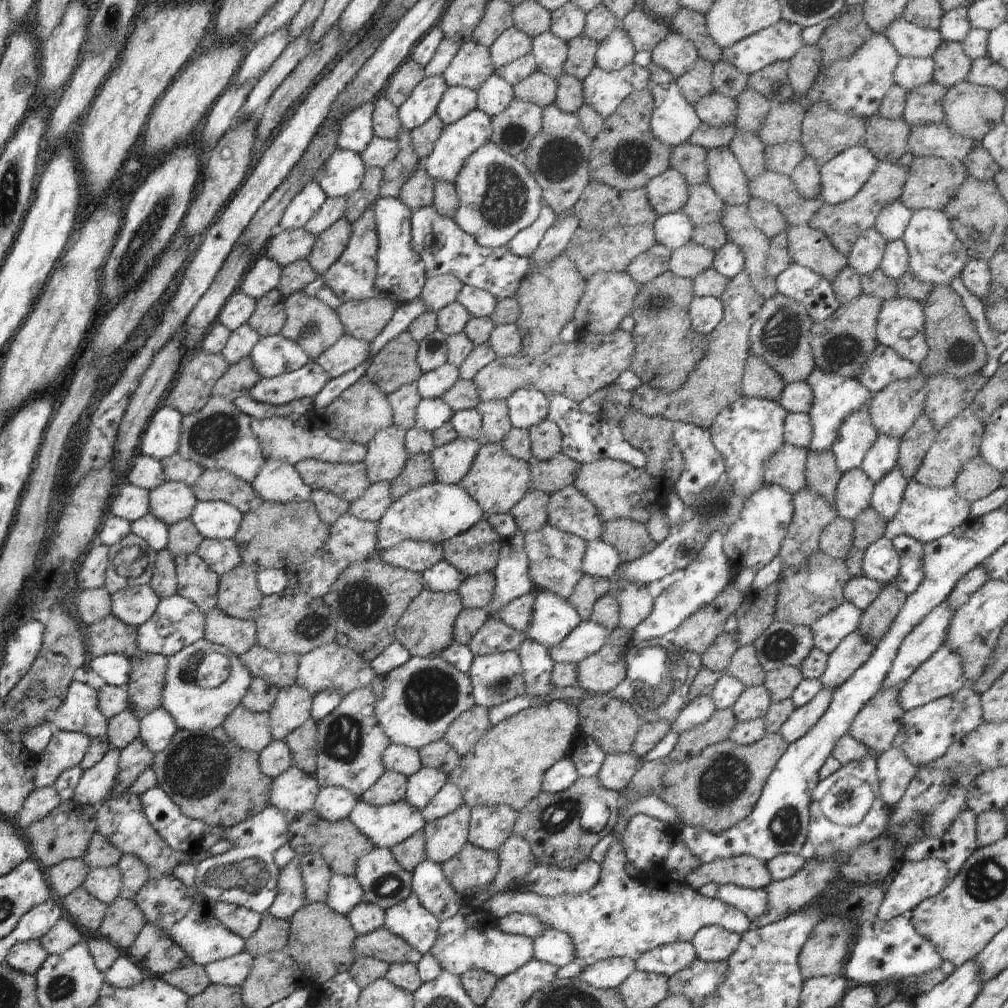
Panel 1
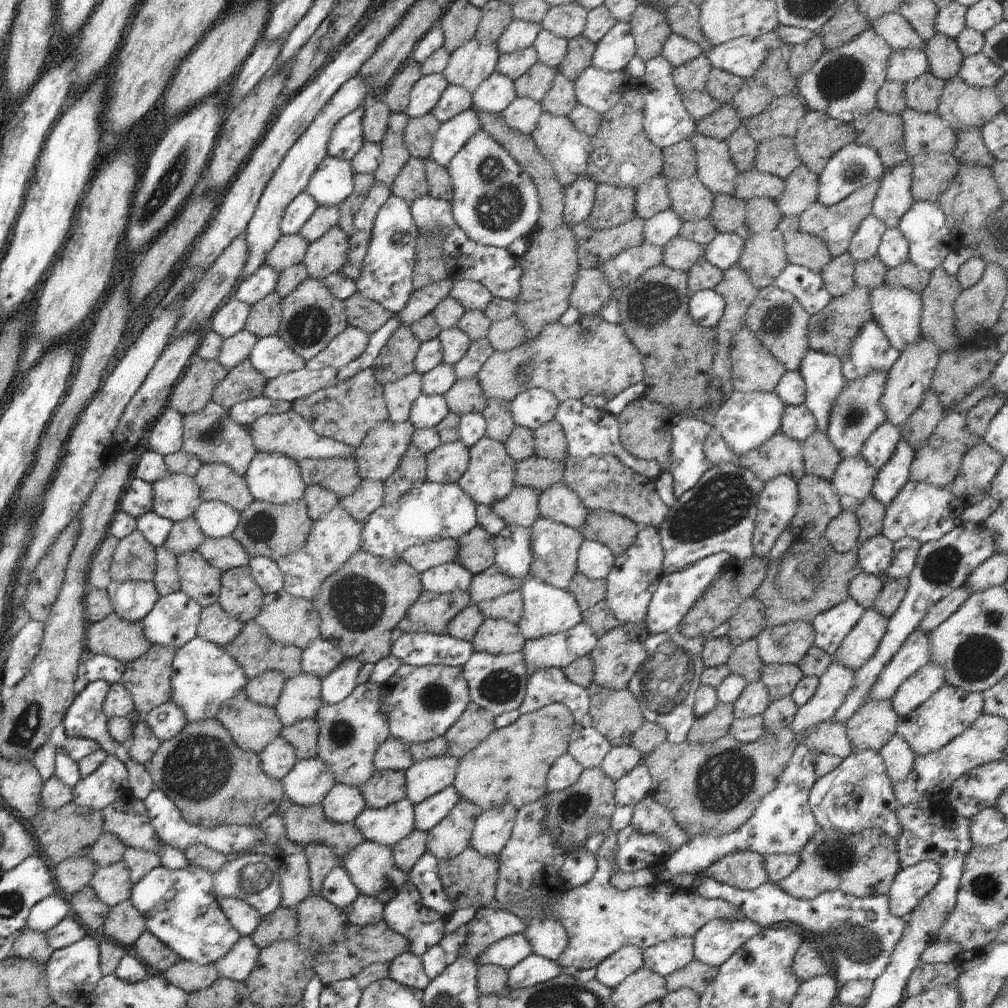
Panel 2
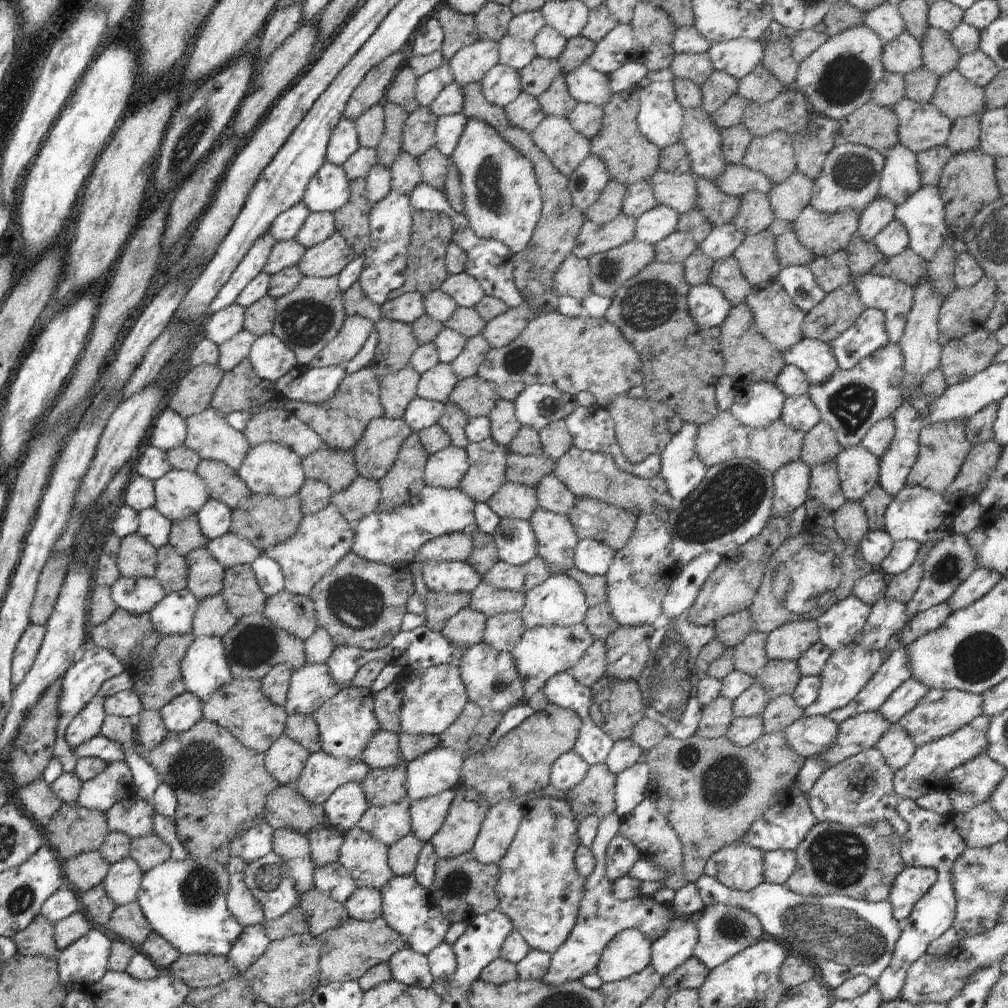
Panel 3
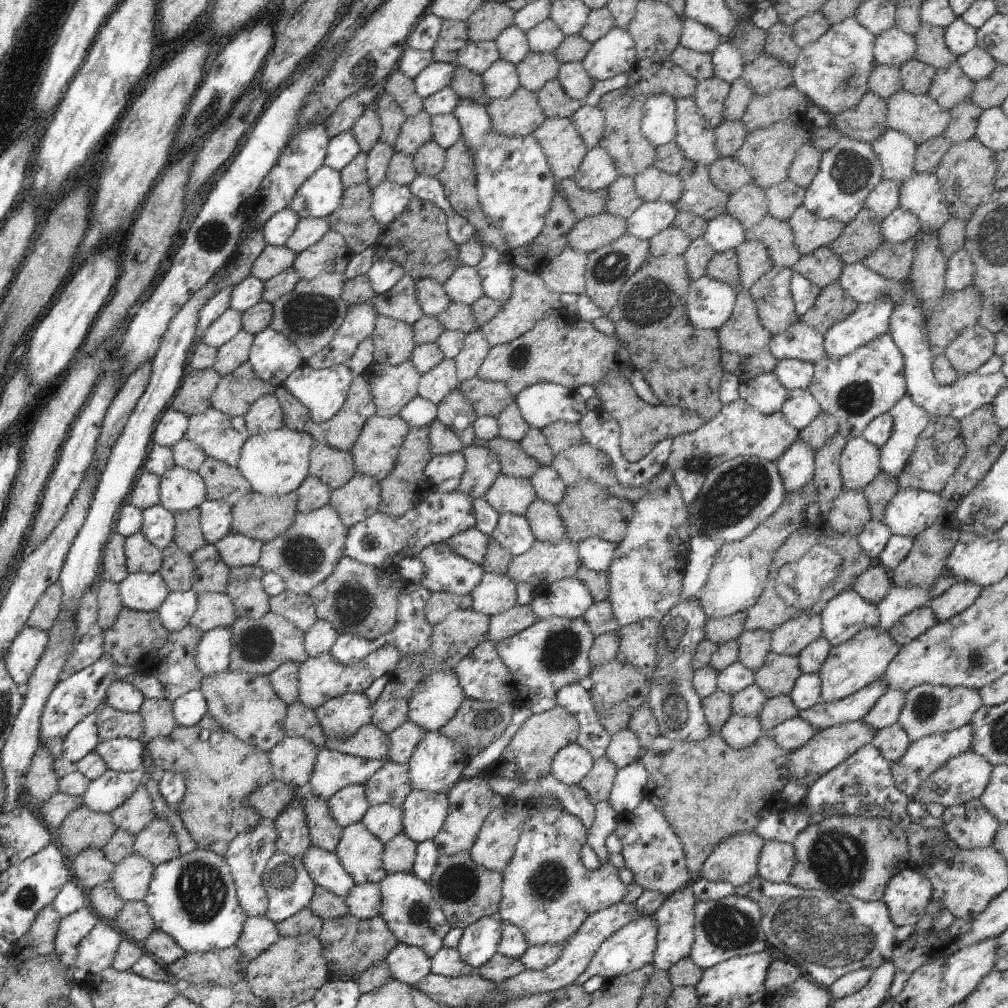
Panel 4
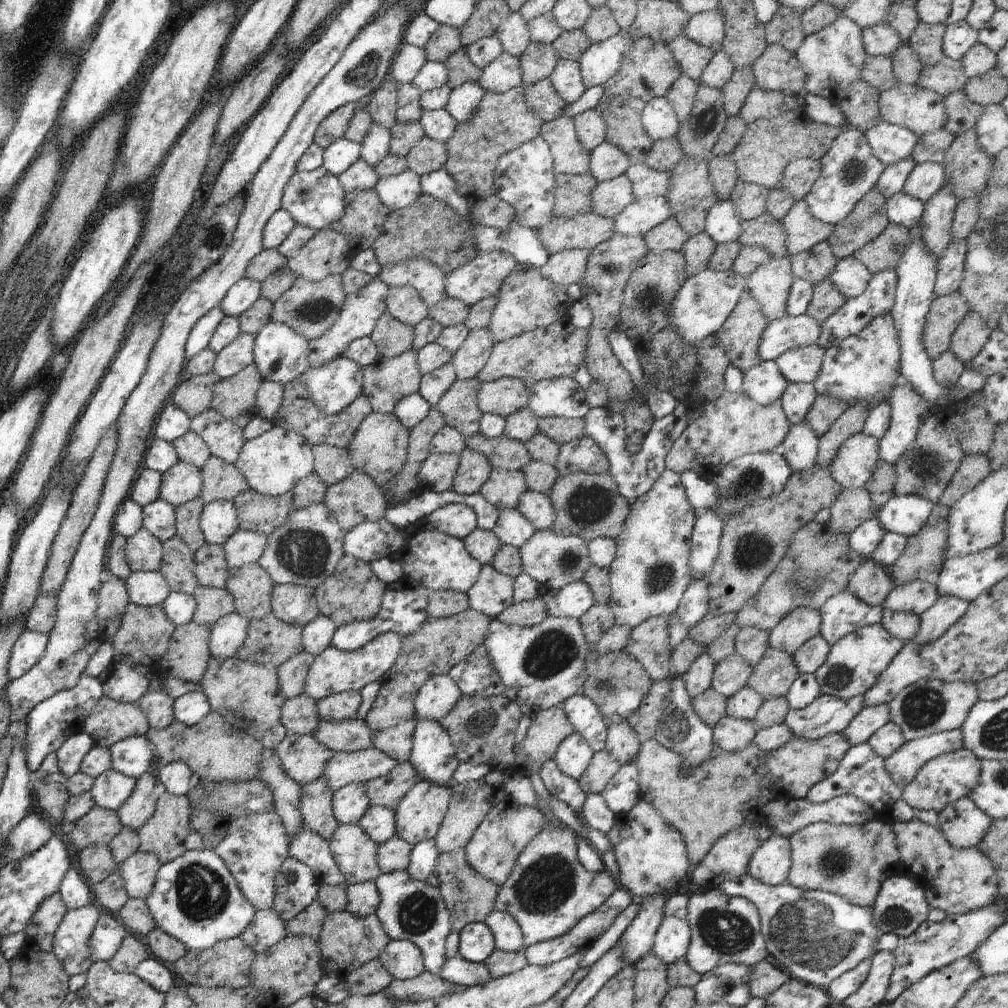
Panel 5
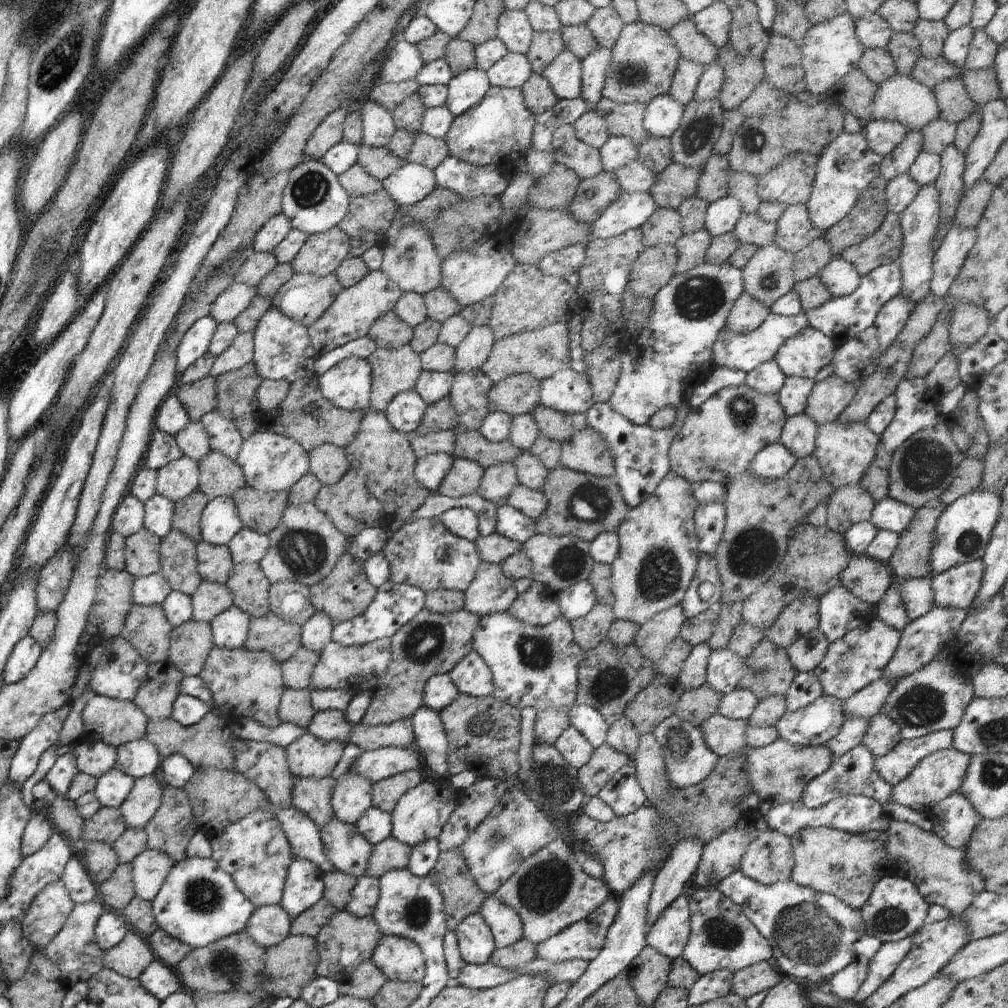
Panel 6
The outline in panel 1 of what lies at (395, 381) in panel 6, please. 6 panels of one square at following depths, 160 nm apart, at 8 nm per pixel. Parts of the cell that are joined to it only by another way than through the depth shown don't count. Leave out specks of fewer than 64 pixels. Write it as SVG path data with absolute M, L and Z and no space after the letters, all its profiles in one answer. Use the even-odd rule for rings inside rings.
M416 382L402 386L396 392L386 396L393 411L393 425L404 431L415 428L416 408L422 400Z

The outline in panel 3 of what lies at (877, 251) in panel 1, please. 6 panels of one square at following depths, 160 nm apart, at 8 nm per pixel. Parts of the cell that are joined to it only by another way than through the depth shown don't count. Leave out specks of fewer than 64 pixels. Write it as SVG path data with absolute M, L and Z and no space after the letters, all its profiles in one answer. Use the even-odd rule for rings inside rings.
M876 197L860 212L858 234L866 240L873 238L895 219L895 204L884 197Z

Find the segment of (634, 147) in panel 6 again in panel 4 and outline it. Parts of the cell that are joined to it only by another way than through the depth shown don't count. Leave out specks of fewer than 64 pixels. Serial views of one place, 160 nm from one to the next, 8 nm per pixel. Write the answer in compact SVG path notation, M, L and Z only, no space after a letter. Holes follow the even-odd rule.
M601 146L587 149L580 168L573 174L575 183L585 191L607 189L617 177L615 162Z

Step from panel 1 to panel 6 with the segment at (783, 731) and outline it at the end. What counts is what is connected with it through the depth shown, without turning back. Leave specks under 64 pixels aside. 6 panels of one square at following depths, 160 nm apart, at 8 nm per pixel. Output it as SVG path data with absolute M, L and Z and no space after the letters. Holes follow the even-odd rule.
M876 616L866 625L848 631L843 637L829 643L824 660L813 670L820 679L826 695L841 701L848 700L859 690L884 677L884 667L895 655L901 641L901 632L884 624Z

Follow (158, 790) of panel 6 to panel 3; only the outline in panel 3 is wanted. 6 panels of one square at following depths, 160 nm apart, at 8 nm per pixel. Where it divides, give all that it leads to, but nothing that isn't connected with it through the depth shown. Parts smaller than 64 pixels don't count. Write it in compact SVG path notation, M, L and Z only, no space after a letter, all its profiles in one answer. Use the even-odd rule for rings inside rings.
M137 793L129 799L117 802L105 812L109 831L127 834L131 839L153 832L155 810Z

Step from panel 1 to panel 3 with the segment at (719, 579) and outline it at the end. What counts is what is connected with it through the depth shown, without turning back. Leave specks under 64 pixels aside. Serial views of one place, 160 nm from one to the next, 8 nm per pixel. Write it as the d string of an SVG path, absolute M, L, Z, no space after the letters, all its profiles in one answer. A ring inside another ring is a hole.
M706 551L699 557L689 560L681 568L680 574L672 581L668 594L662 601L663 613L668 619L686 618L702 585L722 559L721 554Z

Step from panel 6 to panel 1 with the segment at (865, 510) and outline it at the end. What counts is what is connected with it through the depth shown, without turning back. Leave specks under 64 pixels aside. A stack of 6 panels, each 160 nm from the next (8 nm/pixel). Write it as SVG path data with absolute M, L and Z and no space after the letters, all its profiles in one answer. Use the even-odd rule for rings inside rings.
M837 517L824 528L819 539L819 550L832 559L845 559L853 544L852 521Z

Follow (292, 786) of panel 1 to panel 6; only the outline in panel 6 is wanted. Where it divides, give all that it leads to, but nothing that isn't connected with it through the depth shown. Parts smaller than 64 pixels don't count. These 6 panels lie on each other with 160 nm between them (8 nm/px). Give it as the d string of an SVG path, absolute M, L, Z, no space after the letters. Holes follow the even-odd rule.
M382 747L363 751L354 761L352 771L375 783L403 772L418 771L422 763L416 748Z

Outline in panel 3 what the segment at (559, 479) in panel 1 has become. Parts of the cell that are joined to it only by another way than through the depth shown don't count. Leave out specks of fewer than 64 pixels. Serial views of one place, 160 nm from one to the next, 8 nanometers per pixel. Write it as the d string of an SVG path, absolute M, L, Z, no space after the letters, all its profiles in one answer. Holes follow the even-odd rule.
M509 446L505 447L505 450L507 452L506 481L536 488L540 479L555 470L555 460L549 456L544 454L522 456L512 452Z

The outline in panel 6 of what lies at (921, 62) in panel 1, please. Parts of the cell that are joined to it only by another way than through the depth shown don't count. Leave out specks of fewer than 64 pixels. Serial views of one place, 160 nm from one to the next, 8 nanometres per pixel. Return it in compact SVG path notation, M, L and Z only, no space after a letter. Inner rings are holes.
M877 12L857 18L854 24L857 39L864 48L886 50L894 31Z

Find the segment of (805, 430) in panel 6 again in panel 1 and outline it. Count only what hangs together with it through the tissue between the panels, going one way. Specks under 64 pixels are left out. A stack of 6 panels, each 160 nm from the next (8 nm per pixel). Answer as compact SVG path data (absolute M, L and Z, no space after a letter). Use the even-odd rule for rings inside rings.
M764 485L756 494L745 500L740 518L734 520L734 524L723 534L724 556L728 560L733 581L742 568L757 573L778 556L782 540L792 523L794 515L792 500L793 496L777 485Z

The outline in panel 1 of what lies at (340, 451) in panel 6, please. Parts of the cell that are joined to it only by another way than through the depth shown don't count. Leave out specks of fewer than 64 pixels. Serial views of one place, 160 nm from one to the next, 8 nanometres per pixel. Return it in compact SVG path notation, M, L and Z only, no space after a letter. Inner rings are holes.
M306 459L294 468L312 491L323 489L348 504L364 496L371 485L364 463L332 464Z

